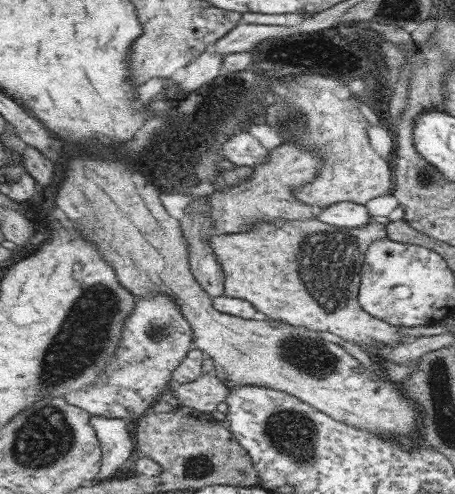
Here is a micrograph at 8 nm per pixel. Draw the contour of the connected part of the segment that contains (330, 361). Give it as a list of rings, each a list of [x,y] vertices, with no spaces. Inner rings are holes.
[[[78,154],[78,156],[72,156],[68,158],[66,166],[64,166],[64,178],[56,190],[56,208],[59,208],[64,212],[64,216],[72,224],[72,228],[76,228],[86,240],[94,243],[98,248],[100,248],[100,254],[108,260],[108,264],[112,264],[112,268],[116,268],[116,276],[120,276],[120,284],[124,284],[124,288],[128,288],[128,292],[132,292],[135,296],[147,296],[148,294],[163,294],[164,296],[171,297],[171,299],[178,305],[179,311],[184,315],[184,320],[191,324],[192,332],[194,333],[193,346],[196,349],[200,349],[201,352],[207,357],[212,359],[214,364],[214,374],[225,384],[226,387],[246,387],[246,386],[260,386],[270,389],[278,389],[280,392],[287,393],[290,396],[294,396],[297,400],[303,401],[305,404],[311,405],[312,408],[318,409],[319,412],[326,413],[328,417],[335,418],[337,421],[343,421],[344,424],[349,424],[352,428],[359,430],[364,430],[374,434],[374,436],[384,437],[386,440],[396,441],[396,436],[406,436],[410,438],[412,432],[410,432],[410,424],[414,424],[414,406],[402,396],[396,392],[396,387],[398,384],[392,384],[388,381],[386,377],[379,377],[376,374],[362,368],[352,356],[348,356],[342,347],[338,344],[332,342],[326,342],[322,340],[316,331],[311,331],[308,329],[302,329],[301,327],[293,327],[292,325],[275,321],[272,319],[267,319],[263,321],[258,320],[246,320],[237,316],[230,316],[221,313],[219,309],[216,309],[212,304],[211,297],[202,290],[202,287],[194,280],[192,274],[188,274],[188,252],[186,252],[186,242],[182,238],[182,232],[180,232],[180,224],[178,224],[178,219],[170,218],[166,214],[164,208],[160,208],[160,202],[158,202],[158,190],[150,184],[148,178],[144,178],[142,174],[138,174],[130,164],[122,162],[122,160],[116,160],[114,166],[106,166],[106,161],[104,158],[92,158],[91,156],[86,156],[84,154]],[[138,192],[150,192],[152,198],[116,198],[116,196],[130,196],[130,194],[138,194]],[[148,208],[160,208],[160,212],[140,212],[140,210],[148,210]]]

